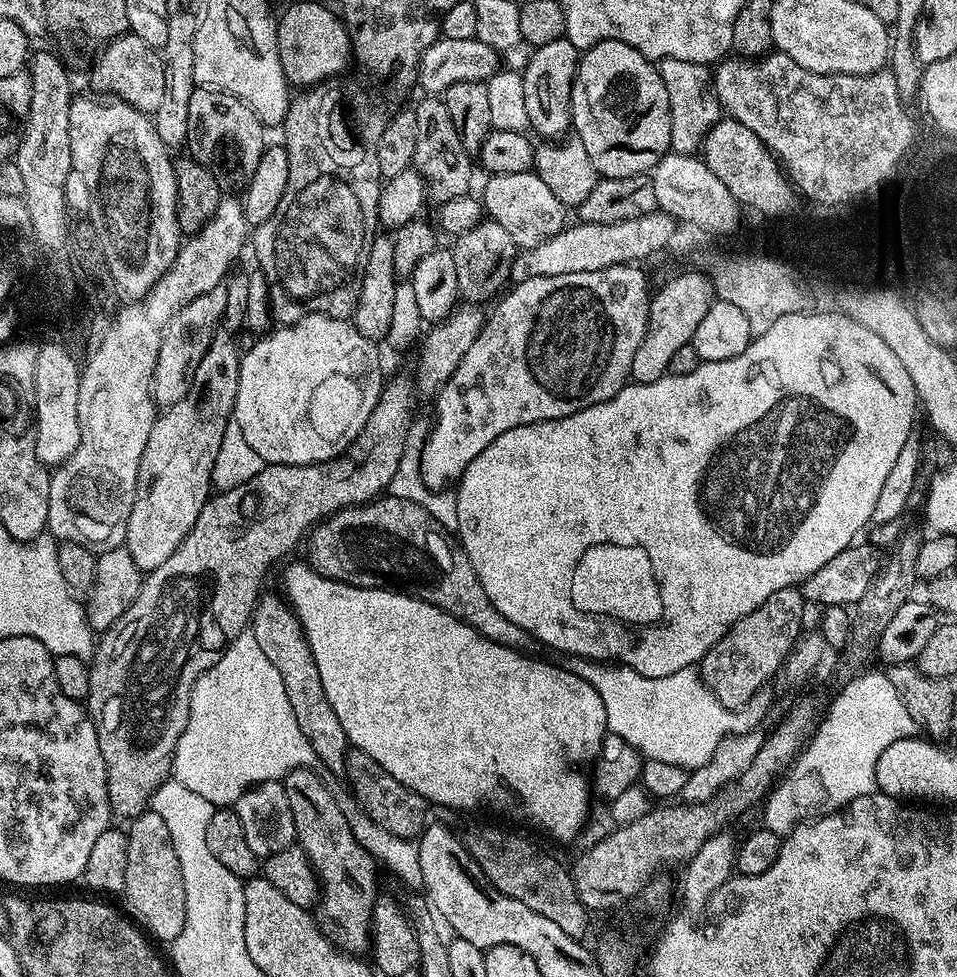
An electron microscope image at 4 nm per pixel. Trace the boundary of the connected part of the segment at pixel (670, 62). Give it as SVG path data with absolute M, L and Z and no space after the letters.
M666 58L659 61L658 67L662 82L666 82L666 94L670 94L671 151L683 156L699 153L706 134L710 134L710 130L722 119L713 73L707 64L682 62L682 58Z

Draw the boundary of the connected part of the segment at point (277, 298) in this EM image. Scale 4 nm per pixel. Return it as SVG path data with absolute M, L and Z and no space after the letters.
M325 82L305 87L299 94L291 97L288 113L282 125L284 140L282 146L289 156L289 177L286 181L286 192L282 194L282 202L278 202L278 208L266 222L255 225L250 236L250 244L256 247L256 260L264 271L264 280L268 283L268 304L272 307L272 316L277 325L295 324L296 321L306 318L310 314L322 314L333 316L339 320L348 320L358 306L358 298L362 290L362 274L366 270L366 262L370 254L372 241L378 235L379 221L379 196L382 187L382 177L378 170L378 138L382 134L385 124L388 123L389 113L384 113L378 105L372 104L372 100L364 92L352 92L343 88L338 82Z

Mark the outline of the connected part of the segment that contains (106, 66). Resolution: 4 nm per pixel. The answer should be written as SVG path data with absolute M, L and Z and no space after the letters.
M125 34L107 41L99 49L100 57L92 68L92 88L96 94L107 94L134 106L139 112L155 114L165 89L163 58L157 49L146 46L142 38Z

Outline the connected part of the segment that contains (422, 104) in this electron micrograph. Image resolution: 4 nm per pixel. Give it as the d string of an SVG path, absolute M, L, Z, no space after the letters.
M425 95L414 105L418 122L418 143L414 146L412 159L415 170L423 176L426 192L436 199L437 205L445 204L455 196L463 196L469 191L468 179L472 176L473 157L462 146L462 138L450 118L450 110L446 110L443 99L439 95Z

